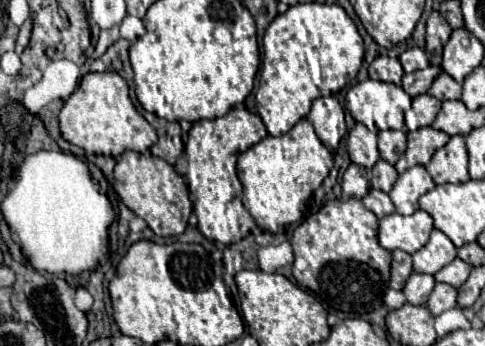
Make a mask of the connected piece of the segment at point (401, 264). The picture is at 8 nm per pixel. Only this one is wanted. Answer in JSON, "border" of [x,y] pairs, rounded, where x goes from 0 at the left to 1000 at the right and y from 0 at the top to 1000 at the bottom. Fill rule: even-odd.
{"border":[[[808,725],[808,806],[804,829],[808,835],[829,835],[837,806],[849,789],[849,743],[837,725]]]}

